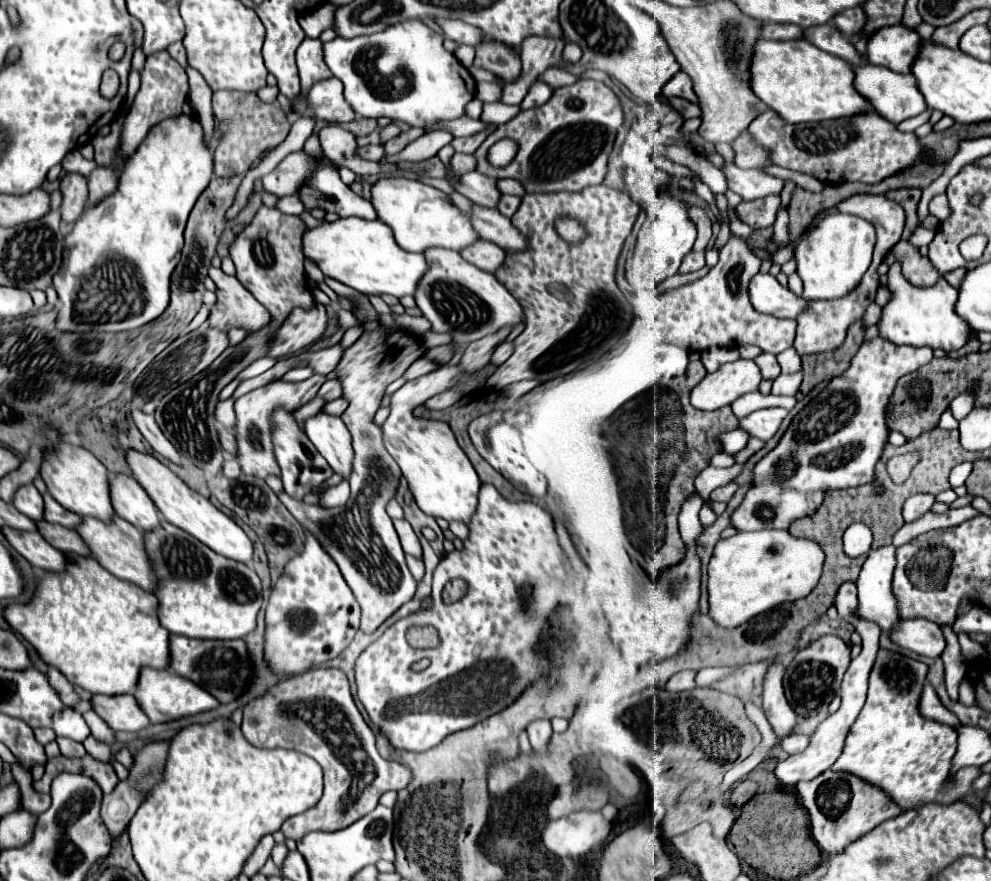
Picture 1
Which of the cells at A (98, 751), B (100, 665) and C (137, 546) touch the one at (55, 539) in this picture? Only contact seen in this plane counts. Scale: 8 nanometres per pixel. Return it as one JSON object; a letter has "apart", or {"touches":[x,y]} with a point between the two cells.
{"A":"apart","B":{"touches":[77,554]},"C":{"touches":[83,541]}}

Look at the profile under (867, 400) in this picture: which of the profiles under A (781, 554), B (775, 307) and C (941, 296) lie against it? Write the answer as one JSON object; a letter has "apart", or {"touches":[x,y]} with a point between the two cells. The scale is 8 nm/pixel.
{"A":{"touches":[763,529]},"B":"apart","C":{"touches":[904,344]}}

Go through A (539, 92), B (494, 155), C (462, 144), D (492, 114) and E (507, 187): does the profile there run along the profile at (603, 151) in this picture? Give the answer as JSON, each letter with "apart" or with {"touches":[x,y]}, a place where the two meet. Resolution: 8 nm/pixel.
{"A":{"touches":[538,105]},"B":{"touches":[511,160]},"C":{"touches":[485,139]},"D":{"touches":[509,119]},"E":{"touches":[517,181]}}

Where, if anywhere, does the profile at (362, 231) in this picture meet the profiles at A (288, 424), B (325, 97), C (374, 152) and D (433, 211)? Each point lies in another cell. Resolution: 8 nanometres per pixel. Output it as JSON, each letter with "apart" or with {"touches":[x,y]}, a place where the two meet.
{"A":"apart","B":"apart","C":"apart","D":{"touches":[395,239]}}

